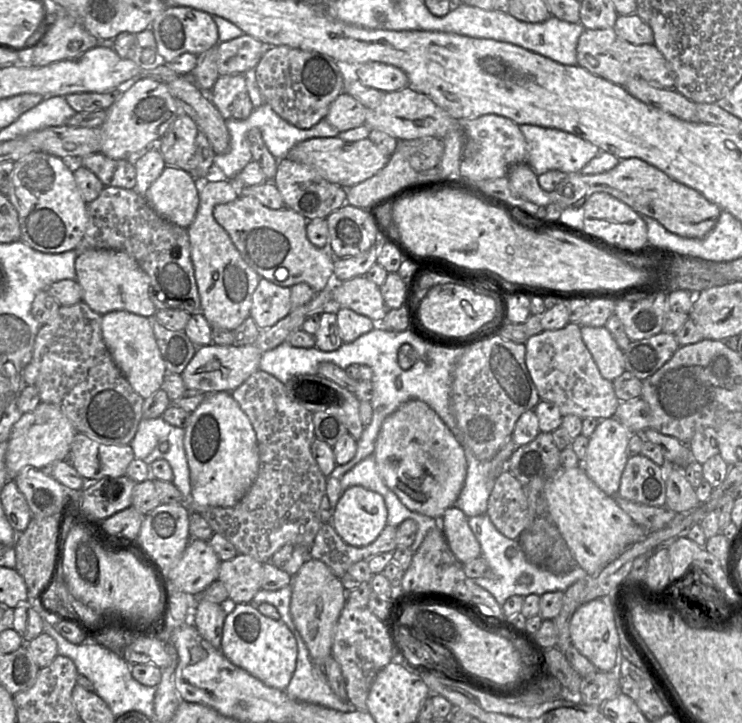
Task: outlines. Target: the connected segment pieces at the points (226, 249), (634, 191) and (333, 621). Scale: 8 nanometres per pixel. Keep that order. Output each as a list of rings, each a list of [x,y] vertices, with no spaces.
[[[234,180],[200,182],[198,209],[193,222],[187,228],[191,244],[191,260],[200,297],[201,313],[211,328],[221,328],[228,331],[236,329],[250,316],[252,295],[261,279],[261,277],[246,264],[233,244],[229,234],[213,217],[213,209],[216,205],[232,202],[240,196],[242,196],[240,195],[240,187],[236,185]]]
[[[639,158],[619,161],[613,169],[594,175],[568,174],[552,192],[546,192],[538,184],[538,175],[527,162],[511,167],[507,174],[512,191],[519,197],[546,207],[555,203],[562,209],[572,206],[583,208],[588,198],[596,192],[605,192],[631,207],[641,216],[657,220],[666,230],[685,238],[700,239],[711,232],[722,209],[697,190],[675,181],[666,173]]]
[[[309,559],[301,566],[292,578],[291,587],[292,620],[308,648],[311,659],[323,667],[332,654],[334,630],[346,604],[347,591],[332,570],[316,559]]]

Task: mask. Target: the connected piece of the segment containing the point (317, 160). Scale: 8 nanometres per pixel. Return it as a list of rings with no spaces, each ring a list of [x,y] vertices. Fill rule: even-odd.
[[[319,137],[301,141],[288,152],[289,160],[313,168],[322,178],[344,189],[355,186],[374,176],[389,161],[368,138],[348,142],[338,137]]]

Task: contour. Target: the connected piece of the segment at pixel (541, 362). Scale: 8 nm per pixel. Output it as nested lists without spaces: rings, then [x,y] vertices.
[[[569,322],[562,329],[543,330],[531,336],[525,343],[526,365],[538,390],[540,399],[555,403],[562,416],[573,414],[582,419],[595,418],[603,420],[616,417],[619,399],[616,397],[612,381],[602,377],[589,350],[581,337],[581,326],[578,323]]]

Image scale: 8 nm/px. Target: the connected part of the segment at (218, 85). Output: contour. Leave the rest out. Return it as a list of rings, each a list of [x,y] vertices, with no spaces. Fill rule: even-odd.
[[[232,74],[219,76],[208,93],[211,102],[226,120],[231,117],[231,106],[234,99],[242,92],[248,92],[248,81],[251,74]]]

